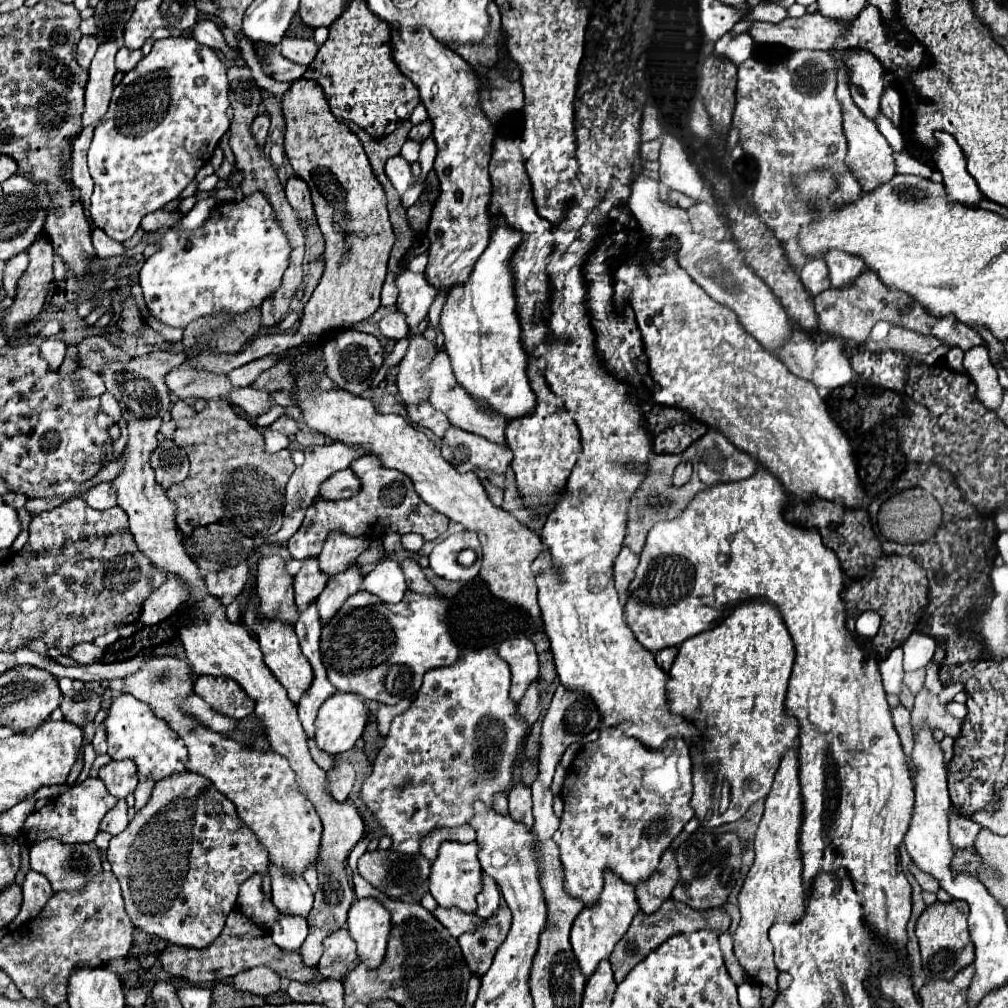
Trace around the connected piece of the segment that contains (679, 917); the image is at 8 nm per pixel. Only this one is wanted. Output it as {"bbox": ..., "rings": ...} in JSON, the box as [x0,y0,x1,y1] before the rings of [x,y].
{"bbox":[609,899,731,983],"rings":[[[673,899],[667,901],[669,907],[661,907],[657,913],[643,913],[639,911],[631,923],[631,927],[627,929],[627,933],[621,937],[621,941],[617,943],[617,947],[613,949],[613,955],[609,957],[609,963],[613,967],[615,973],[615,981],[619,983],[641,959],[645,959],[645,955],[649,951],[653,951],[657,945],[661,945],[665,939],[669,939],[671,935],[677,933],[693,933],[699,929],[709,929],[715,931],[717,935],[725,933],[731,925],[731,917],[723,907],[713,907],[713,909],[705,909],[705,911],[697,911],[693,907],[685,907],[685,903],[677,903]]]}

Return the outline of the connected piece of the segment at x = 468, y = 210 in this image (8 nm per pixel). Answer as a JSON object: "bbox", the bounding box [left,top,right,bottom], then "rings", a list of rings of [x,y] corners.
{"bbox":[393,27,495,289],"rings":[[[393,27],[393,53],[395,61],[405,77],[413,81],[413,85],[419,89],[421,103],[427,109],[429,119],[433,121],[433,137],[437,143],[437,159],[435,159],[435,173],[441,183],[441,193],[433,205],[429,227],[427,227],[427,239],[429,239],[429,263],[425,269],[425,275],[431,285],[449,289],[455,283],[463,283],[473,267],[473,263],[479,259],[479,255],[485,251],[493,227],[493,219],[489,215],[489,201],[491,201],[491,179],[489,179],[489,161],[493,153],[493,139],[495,129],[489,123],[487,115],[481,109],[481,91],[479,91],[479,77],[475,75],[473,67],[457,55],[453,49],[445,47],[443,43],[433,41],[433,35],[429,31],[403,31],[399,33]]]}

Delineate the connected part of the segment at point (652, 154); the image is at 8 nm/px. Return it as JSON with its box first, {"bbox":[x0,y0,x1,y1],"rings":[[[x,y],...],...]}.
{"bbox":[641,139,661,161],"rings":[[[661,139],[643,143],[643,145],[641,145],[641,159],[643,159],[643,161],[657,161],[659,149],[661,149]]]}

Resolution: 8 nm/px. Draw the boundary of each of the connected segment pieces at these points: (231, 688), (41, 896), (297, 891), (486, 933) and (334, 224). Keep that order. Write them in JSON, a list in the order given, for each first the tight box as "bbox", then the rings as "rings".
[{"bbox":[193,675,255,719],"rings":[[[201,675],[195,681],[193,689],[203,701],[207,701],[221,715],[243,719],[253,713],[255,703],[245,695],[245,691],[237,683],[233,683],[233,679]]]},{"bbox":[15,871,53,925],"rings":[[[27,871],[21,887],[23,887],[23,905],[21,905],[21,911],[15,919],[17,925],[33,919],[41,911],[41,907],[45,907],[47,899],[53,895],[49,881],[43,875],[39,875],[37,871]]]},{"bbox":[269,865,313,917],"rings":[[[269,865],[271,897],[275,907],[285,915],[307,917],[313,907],[313,893],[305,879],[285,879],[279,867]]]},{"bbox":[457,903,511,977],"rings":[[[503,903],[485,921],[485,927],[477,929],[475,933],[465,933],[457,939],[459,947],[463,951],[463,957],[473,973],[477,973],[481,977],[485,975],[485,971],[491,967],[497,947],[505,941],[509,927],[511,927],[511,911]]]},{"bbox":[187,79,395,375],"rings":[[[309,79],[293,81],[291,89],[281,95],[281,109],[285,117],[285,155],[289,157],[295,175],[311,189],[317,223],[325,237],[325,271],[303,309],[297,333],[257,335],[239,353],[215,353],[203,349],[187,361],[187,365],[199,371],[227,375],[255,359],[297,347],[313,335],[359,323],[379,309],[379,295],[395,235],[387,215],[385,193],[369,167],[367,155],[357,135],[333,117],[327,97],[317,83]]]}]

